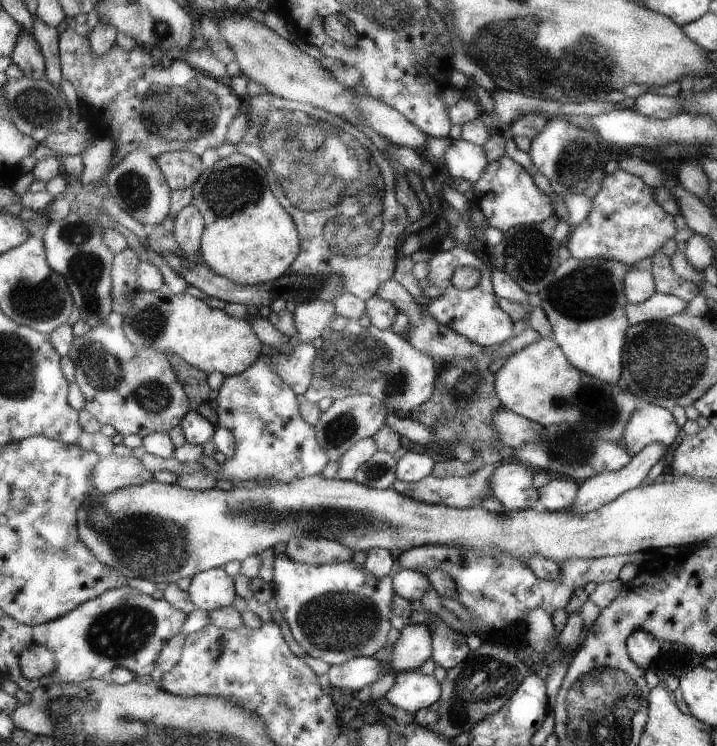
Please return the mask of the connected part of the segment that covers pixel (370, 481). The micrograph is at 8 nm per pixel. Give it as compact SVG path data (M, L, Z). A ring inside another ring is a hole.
M378 450L359 466L353 480L375 489L392 487L396 479L394 467L397 459L393 454Z

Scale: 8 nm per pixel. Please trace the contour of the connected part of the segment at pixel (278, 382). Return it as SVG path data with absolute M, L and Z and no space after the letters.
M263 355L242 374L227 376L213 403L218 415L216 426L228 427L235 438L234 456L225 459L219 470L232 482L288 482L320 475L329 462L318 444L315 426L302 418L297 394L271 369L270 357Z

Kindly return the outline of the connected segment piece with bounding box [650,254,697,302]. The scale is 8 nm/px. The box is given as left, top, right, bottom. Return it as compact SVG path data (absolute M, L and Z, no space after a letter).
M654 254L655 261L651 266L650 273L655 282L655 289L659 293L666 293L683 298L689 302L688 296L696 296L696 284L679 278L669 266L670 257L667 255Z

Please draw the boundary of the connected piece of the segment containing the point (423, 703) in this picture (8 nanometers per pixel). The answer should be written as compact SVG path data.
M404 671L394 674L395 682L392 687L385 693L386 700L406 710L406 712L414 714L417 710L426 709L430 704L434 704L440 698L440 684L434 675L426 675L420 671Z

